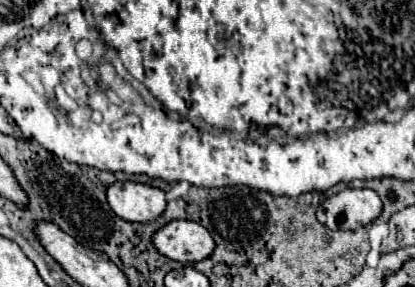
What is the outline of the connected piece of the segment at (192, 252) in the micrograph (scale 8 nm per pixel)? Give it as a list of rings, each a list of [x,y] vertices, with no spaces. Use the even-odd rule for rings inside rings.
[[[187,219],[169,221],[165,227],[153,233],[151,241],[161,255],[181,263],[201,261],[215,249],[215,241],[209,231],[203,225]]]

